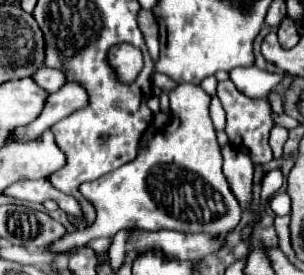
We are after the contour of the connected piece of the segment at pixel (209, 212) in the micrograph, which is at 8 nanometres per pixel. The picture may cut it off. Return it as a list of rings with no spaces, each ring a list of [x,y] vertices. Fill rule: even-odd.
[[[183,83],[169,91],[169,99],[171,121],[155,133],[133,161],[97,181],[81,185],[83,197],[97,209],[95,223],[89,229],[81,229],[51,243],[51,247],[47,247],[49,251],[67,253],[87,245],[91,239],[113,237],[121,229],[171,229],[185,235],[207,233],[219,239],[239,225],[243,207],[221,171],[223,159],[215,127],[209,119],[209,95],[199,85]]]

